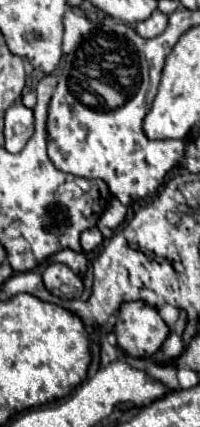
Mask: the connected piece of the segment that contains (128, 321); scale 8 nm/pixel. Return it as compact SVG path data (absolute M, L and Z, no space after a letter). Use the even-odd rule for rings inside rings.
M143 301L123 303L117 311L113 331L117 335L117 347L131 357L155 355L169 335L169 327L155 307Z

